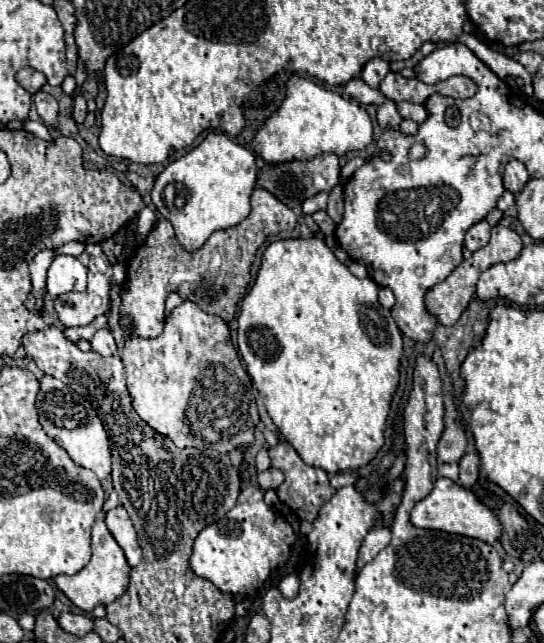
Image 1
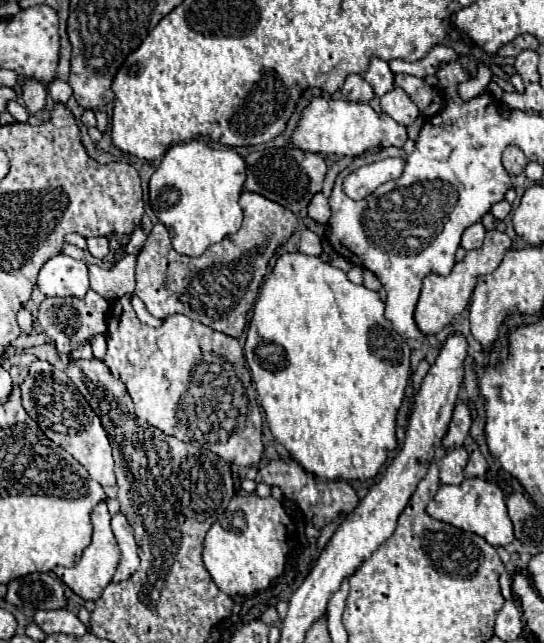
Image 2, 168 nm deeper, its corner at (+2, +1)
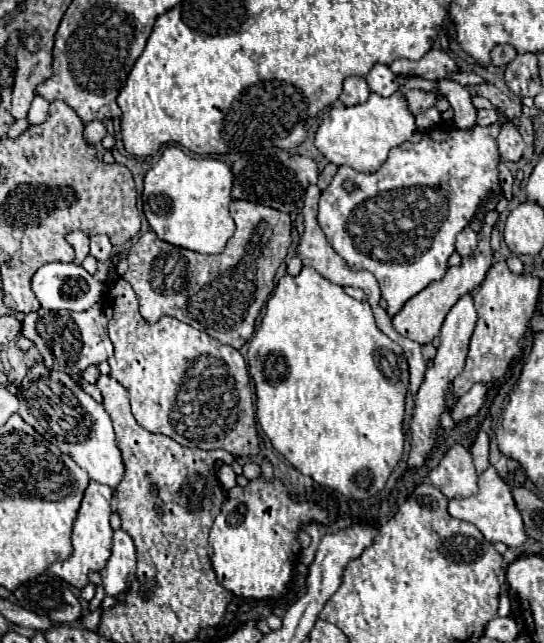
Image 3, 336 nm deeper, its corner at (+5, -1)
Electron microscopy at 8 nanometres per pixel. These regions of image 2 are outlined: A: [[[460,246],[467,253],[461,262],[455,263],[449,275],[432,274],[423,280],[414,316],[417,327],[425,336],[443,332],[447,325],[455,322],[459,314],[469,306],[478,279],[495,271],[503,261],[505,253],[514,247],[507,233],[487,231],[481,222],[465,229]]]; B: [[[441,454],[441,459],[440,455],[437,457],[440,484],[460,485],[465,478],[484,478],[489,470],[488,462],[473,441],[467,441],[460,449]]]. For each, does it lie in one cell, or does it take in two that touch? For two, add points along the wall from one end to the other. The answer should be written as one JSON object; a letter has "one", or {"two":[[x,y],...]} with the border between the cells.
{"A":{"two":[[487,231],[482,244],[478,248],[467,252]]},"B":{"two":[[463,448],[468,456],[463,467],[463,473],[466,477]]}}

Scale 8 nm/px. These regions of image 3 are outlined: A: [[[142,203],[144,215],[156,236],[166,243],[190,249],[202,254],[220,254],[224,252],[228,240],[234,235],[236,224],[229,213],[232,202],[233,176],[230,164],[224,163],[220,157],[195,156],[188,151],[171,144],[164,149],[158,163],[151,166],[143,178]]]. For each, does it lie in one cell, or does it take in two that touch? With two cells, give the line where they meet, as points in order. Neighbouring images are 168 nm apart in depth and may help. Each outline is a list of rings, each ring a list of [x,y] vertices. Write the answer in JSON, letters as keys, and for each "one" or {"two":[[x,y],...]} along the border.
{"A":"one"}

